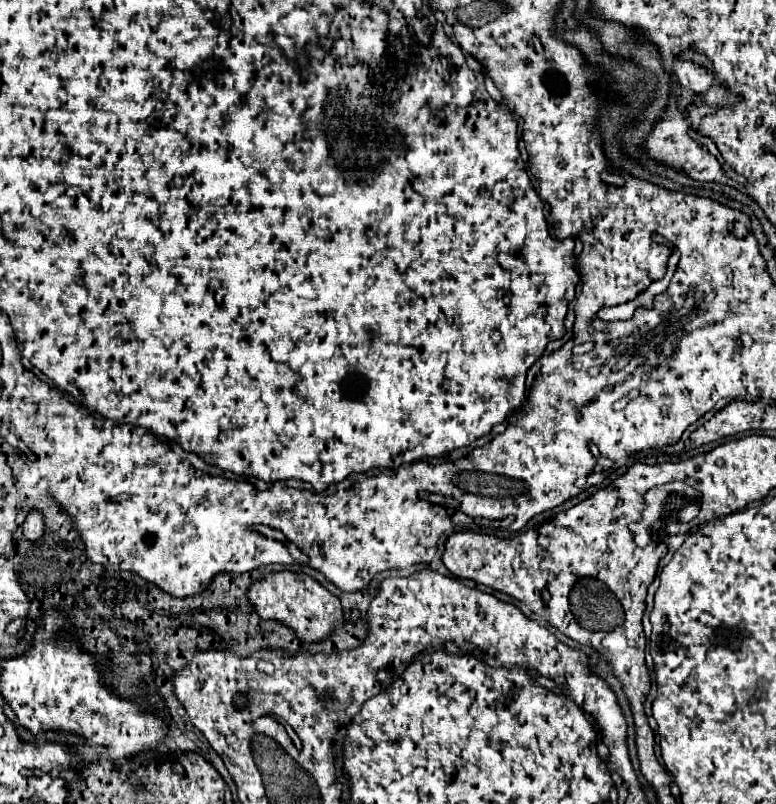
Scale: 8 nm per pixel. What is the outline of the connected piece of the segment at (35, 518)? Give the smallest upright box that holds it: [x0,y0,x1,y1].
[23,508,45,542]

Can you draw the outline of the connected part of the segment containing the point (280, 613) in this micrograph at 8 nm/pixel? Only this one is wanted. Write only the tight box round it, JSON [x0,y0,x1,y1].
[247,570,343,642]

